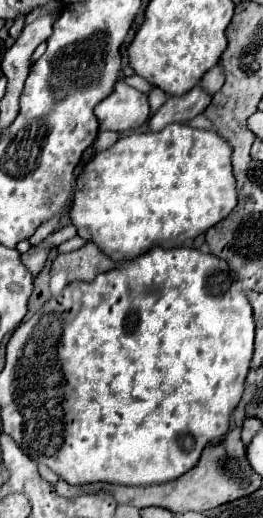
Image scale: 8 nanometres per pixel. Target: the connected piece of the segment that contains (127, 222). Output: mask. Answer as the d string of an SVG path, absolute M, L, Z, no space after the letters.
M170 124L160 132L144 132L144 134L122 136L110 148L96 152L92 156L92 160L82 168L80 176L74 180L74 198L72 198L72 206L70 206L70 222L76 226L76 232L78 232L80 238L84 238L88 242L94 242L114 262L134 260L138 254L144 254L154 246L160 246L160 248L182 246L186 240L192 240L198 234L206 232L210 226L218 224L222 218L226 218L234 210L238 198L236 198L236 180L234 180L234 174L232 174L230 158L232 158L232 150L230 150L230 146L226 146L226 142L222 142L222 138L218 138L218 134L214 134L212 130L196 130L196 128L190 128L186 124Z

